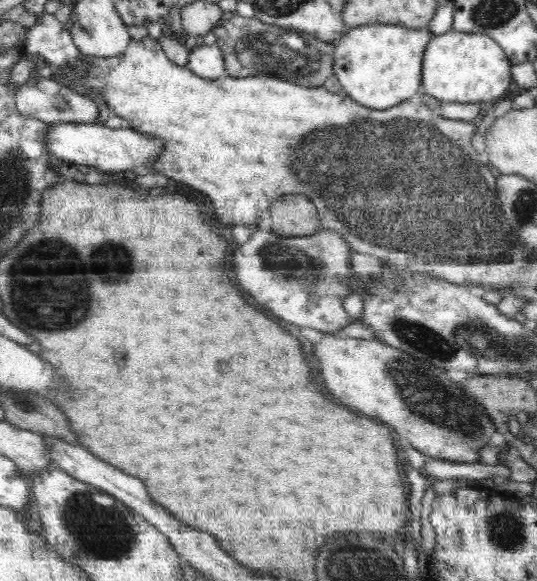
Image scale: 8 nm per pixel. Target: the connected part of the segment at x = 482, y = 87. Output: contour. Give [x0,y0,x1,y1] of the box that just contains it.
[421,31,514,107]

